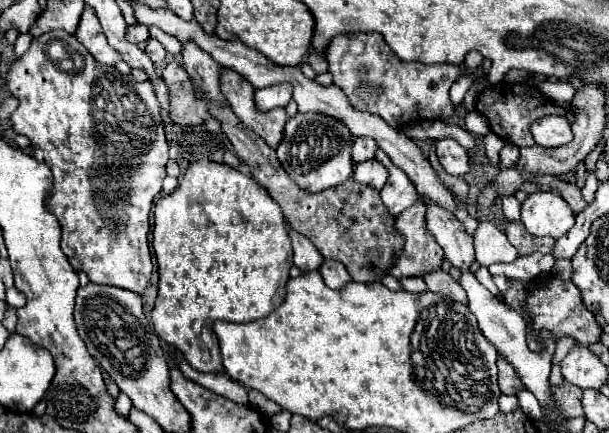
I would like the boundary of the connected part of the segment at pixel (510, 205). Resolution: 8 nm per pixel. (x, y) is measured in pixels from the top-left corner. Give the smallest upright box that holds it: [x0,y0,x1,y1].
[502,198,520,220]

